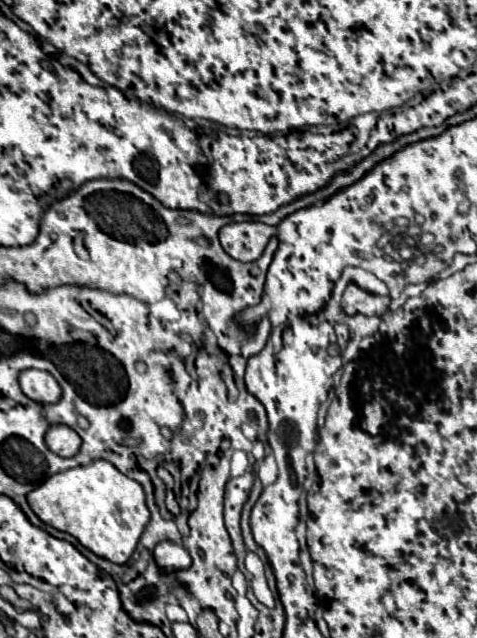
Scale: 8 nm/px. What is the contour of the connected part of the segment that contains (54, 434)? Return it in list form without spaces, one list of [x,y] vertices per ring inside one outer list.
[[[53,424],[45,434],[45,444],[59,456],[75,456],[81,446],[81,438],[71,426]]]

